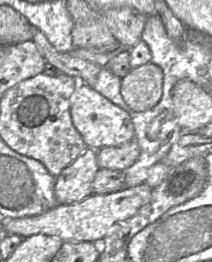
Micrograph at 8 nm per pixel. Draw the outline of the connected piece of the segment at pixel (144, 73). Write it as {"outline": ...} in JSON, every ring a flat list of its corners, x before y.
{"outline":[[146,63,121,78,120,93,128,107,137,112,152,109,162,96,163,72,154,63]]}

